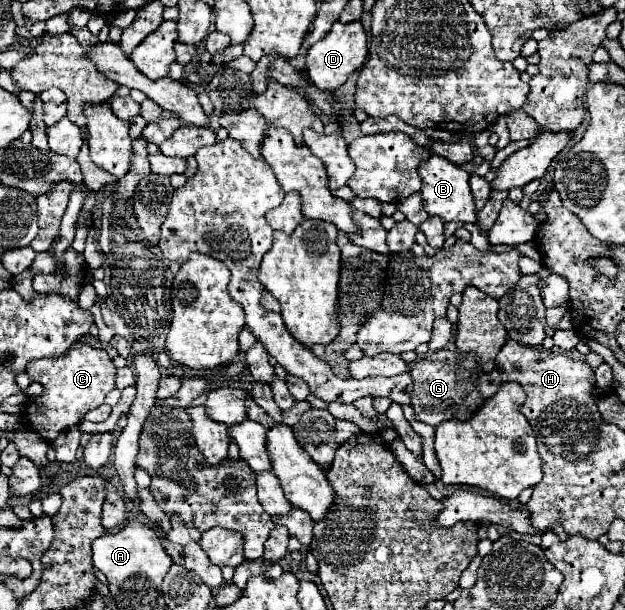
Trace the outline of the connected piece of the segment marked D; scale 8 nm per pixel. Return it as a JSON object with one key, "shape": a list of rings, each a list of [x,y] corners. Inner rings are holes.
{"shape":[[[335,21],[327,37],[313,43],[305,55],[305,71],[309,81],[321,89],[321,91],[337,91],[347,77],[361,69],[361,65],[367,59],[367,35],[363,31],[363,25],[359,21],[353,23],[339,23]]]}

